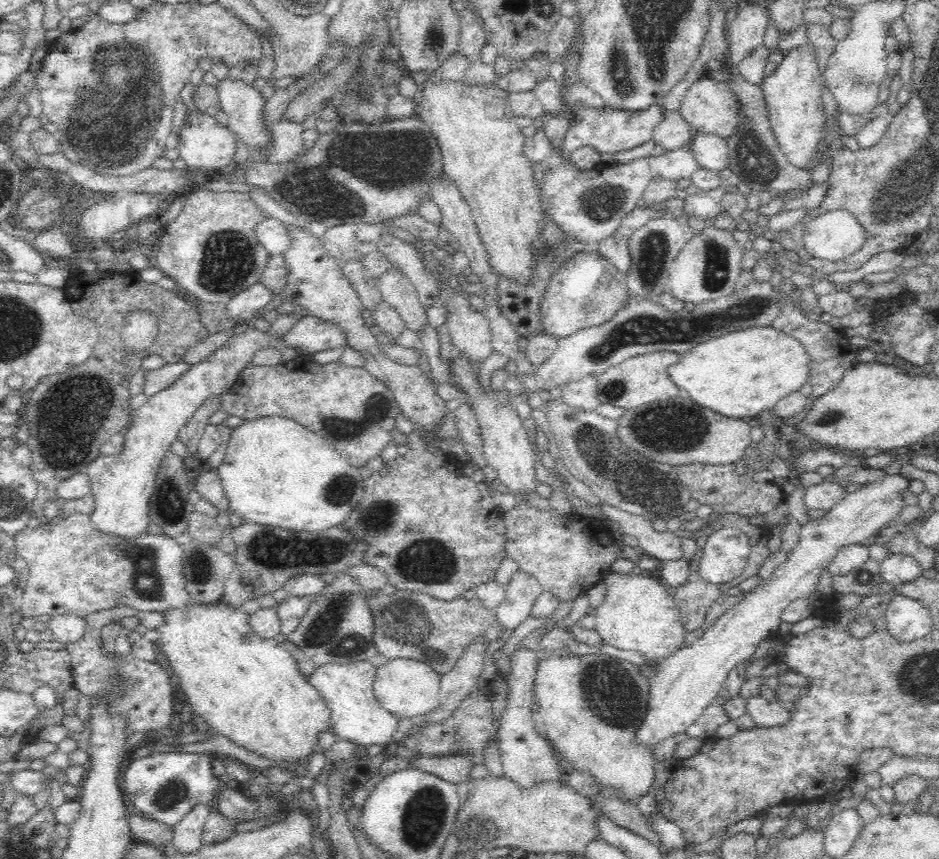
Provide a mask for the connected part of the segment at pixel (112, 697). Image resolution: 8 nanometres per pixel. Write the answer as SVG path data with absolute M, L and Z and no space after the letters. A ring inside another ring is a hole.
M87 628L84 634L73 643L64 643L64 649L70 654L70 673L74 689L86 696L94 707L101 699L106 703L110 715L120 715L126 721L126 735L147 733L153 730L176 730L177 719L173 714L171 672L157 662L147 662L126 655L121 658L117 652L109 652L102 642L101 631Z

